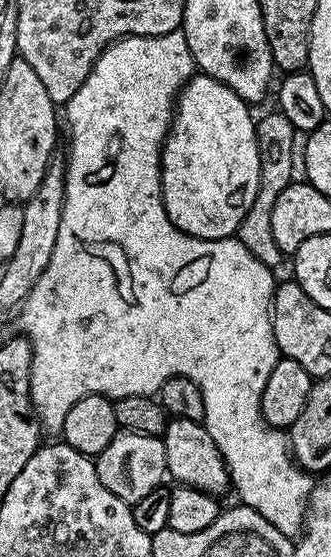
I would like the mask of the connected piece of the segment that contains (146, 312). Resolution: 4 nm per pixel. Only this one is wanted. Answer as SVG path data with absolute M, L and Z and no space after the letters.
M181 28L173 29L168 35L156 35L155 37L120 37L113 41L107 49L96 59L88 79L80 83L80 91L72 95L72 99L64 106L64 129L70 132L70 157L66 161L66 194L64 195L64 211L60 215L60 231L56 235L56 248L52 251L52 259L48 259L48 267L32 287L32 291L20 306L17 314L18 325L21 332L29 339L32 347L32 363L30 364L30 403L38 419L38 424L54 435L61 434L64 427L64 415L80 399L84 399L87 393L98 393L101 397L117 399L128 395L144 395L154 397L160 391L160 387L168 379L173 377L187 377L200 387L200 395L204 395L204 411L206 412L205 427L208 435L216 443L220 451L226 470L230 473L230 483L233 492L238 492L237 500L254 509L276 531L284 536L294 539L301 534L306 519L306 504L310 498L310 492L314 489L315 478L307 473L294 459L290 452L290 443L287 434L283 430L272 427L266 422L266 416L262 414L262 396L268 383L268 375L272 375L272 367L280 359L276 335L272 327L270 311L274 304L274 290L276 280L274 273L266 265L278 265L284 261L284 254L280 247L276 247L276 239L272 239L272 207L276 207L276 199L280 199L280 191L288 187L295 180L294 161L296 165L296 153L294 157L294 137L296 131L292 123L283 113L271 111L267 117L257 118L254 130L258 140L260 151L260 187L256 191L256 199L252 199L252 207L248 207L248 213L240 223L236 236L224 239L200 239L180 231L168 219L168 211L164 207L162 198L162 143L170 131L170 123L174 116L176 98L182 92L183 85L195 76L196 66L192 59L192 51L188 47L188 39L182 34Z

